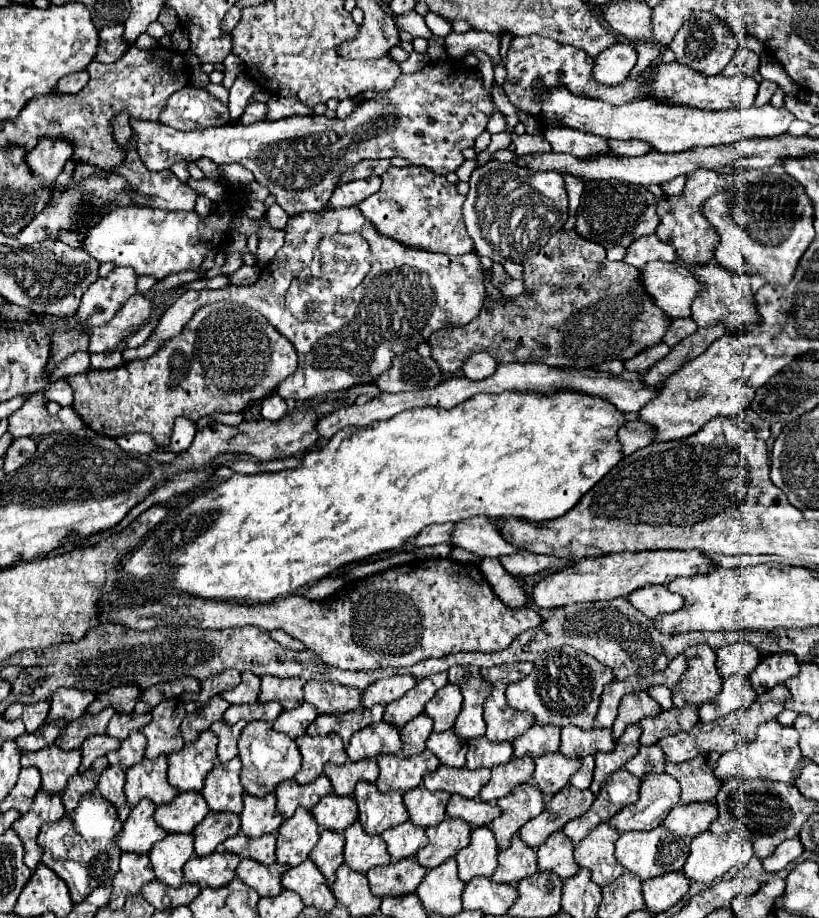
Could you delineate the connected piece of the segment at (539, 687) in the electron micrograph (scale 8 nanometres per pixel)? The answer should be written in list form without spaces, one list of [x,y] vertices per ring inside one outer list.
[[[575,648],[549,650],[535,660],[533,672],[527,678],[509,684],[507,700],[515,710],[533,712],[535,722],[541,726],[553,724],[563,728],[573,724],[581,730],[589,730],[593,728],[593,718],[599,708],[599,696],[613,678],[613,672],[589,654],[583,654]]]

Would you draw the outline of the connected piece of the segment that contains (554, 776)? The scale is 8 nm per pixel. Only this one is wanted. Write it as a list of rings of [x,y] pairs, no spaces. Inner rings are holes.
[[[545,754],[535,758],[535,774],[533,780],[537,788],[543,792],[545,800],[557,794],[561,788],[569,784],[569,778],[579,770],[579,758],[567,758],[563,754]]]

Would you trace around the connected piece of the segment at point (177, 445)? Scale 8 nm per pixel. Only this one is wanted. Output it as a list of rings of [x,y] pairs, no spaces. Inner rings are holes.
[[[177,418],[167,452],[173,452],[173,454],[185,452],[191,446],[195,434],[197,434],[197,422],[193,422],[189,418]]]

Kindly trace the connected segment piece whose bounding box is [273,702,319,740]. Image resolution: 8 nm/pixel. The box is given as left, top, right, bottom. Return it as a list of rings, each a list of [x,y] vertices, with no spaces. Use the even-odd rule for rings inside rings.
[[[303,702],[299,708],[295,710],[285,710],[281,712],[281,716],[273,722],[273,730],[287,734],[289,738],[297,738],[301,734],[307,732],[307,726],[317,718],[317,708],[313,708],[313,704]]]

